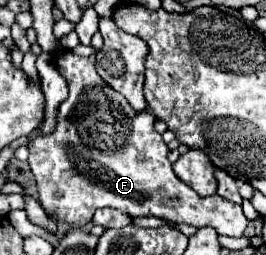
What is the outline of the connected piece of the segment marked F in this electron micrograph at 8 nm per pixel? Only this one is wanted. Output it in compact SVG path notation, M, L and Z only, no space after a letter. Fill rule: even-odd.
M60 50L54 54L56 70L68 80L68 98L58 106L56 128L50 134L36 136L30 140L30 168L36 178L38 198L46 214L56 222L68 224L70 228L86 228L96 208L116 208L134 216L156 216L162 220L172 220L178 224L192 226L212 226L218 234L224 236L242 236L248 224L248 218L242 212L240 204L234 204L218 194L202 198L190 186L186 186L172 172L168 162L168 146L162 142L162 136L154 130L154 116L144 112L134 112L122 94L112 90L96 72L94 58L76 56L72 50Z

